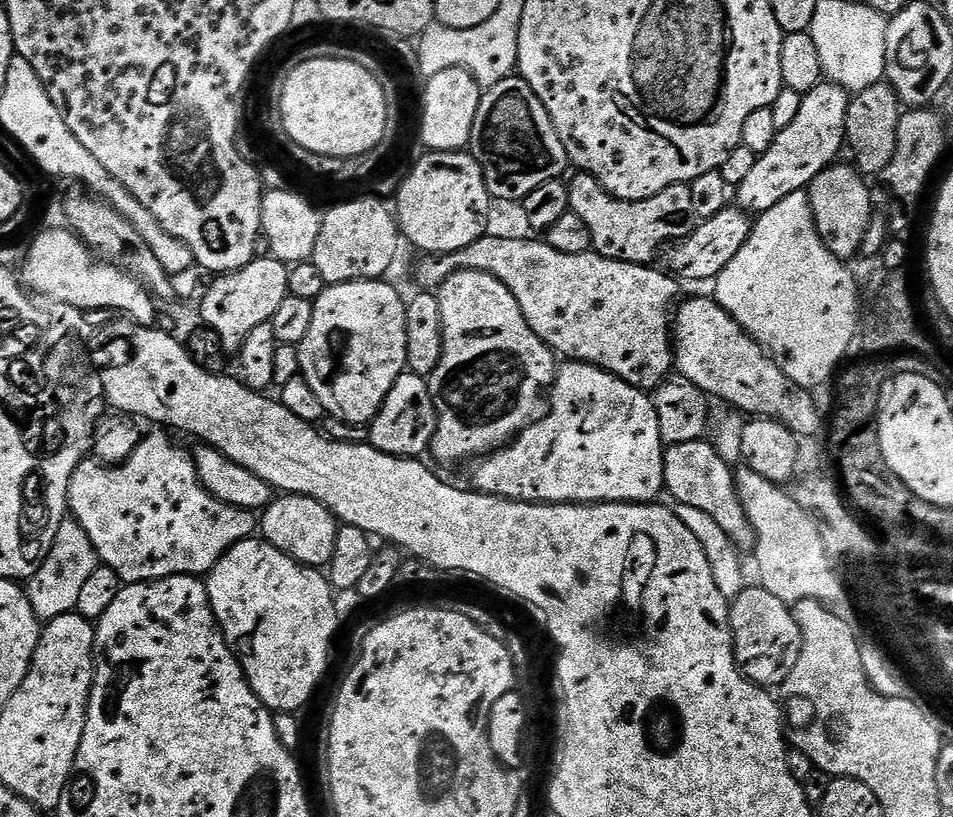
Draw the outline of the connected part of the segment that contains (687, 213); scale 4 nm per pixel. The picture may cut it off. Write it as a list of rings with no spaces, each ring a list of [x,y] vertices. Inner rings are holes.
[[[577,171],[575,175],[573,180],[567,181],[569,209],[574,214],[578,214],[578,218],[582,218],[582,222],[586,222],[586,230],[590,230],[594,251],[608,260],[651,265],[652,259],[656,255],[657,259],[662,250],[686,239],[693,230],[694,205],[690,202],[690,190],[687,184],[675,184],[645,200],[619,200],[617,196],[611,196],[590,174]]]

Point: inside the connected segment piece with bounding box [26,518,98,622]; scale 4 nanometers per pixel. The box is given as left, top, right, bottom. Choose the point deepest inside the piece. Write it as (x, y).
(54, 589)

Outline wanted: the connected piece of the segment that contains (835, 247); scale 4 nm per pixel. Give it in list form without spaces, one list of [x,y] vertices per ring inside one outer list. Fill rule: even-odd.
[[[837,162],[832,167],[822,170],[822,174],[813,178],[806,191],[810,198],[815,226],[823,244],[835,257],[848,262],[860,251],[862,237],[872,221],[874,209],[870,192],[864,185],[867,184],[865,177],[861,176],[855,167],[845,164]]]

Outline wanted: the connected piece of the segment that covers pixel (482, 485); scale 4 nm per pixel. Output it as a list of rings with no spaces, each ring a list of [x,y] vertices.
[[[564,362],[559,365],[556,378],[552,381],[550,395],[546,400],[546,408],[547,404],[548,413],[544,417],[541,415],[539,418],[533,419],[528,427],[522,429],[500,451],[490,452],[487,456],[475,461],[476,469],[472,472],[471,484],[475,491],[485,492],[488,496],[500,496],[504,500],[522,500],[526,504],[647,504],[655,501],[665,491],[664,450],[666,445],[660,437],[658,414],[654,410],[649,393],[640,392],[634,386],[622,382],[622,378],[618,378],[601,368],[595,368],[589,364]]]

